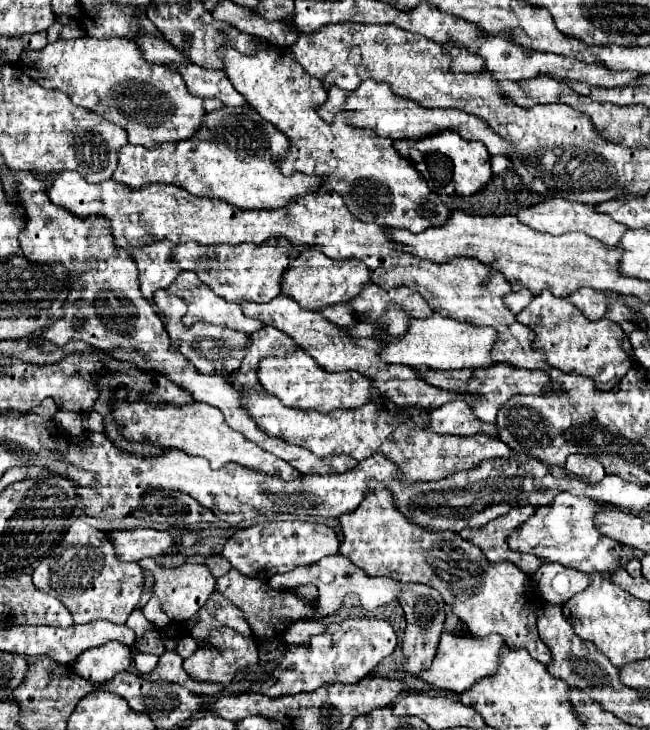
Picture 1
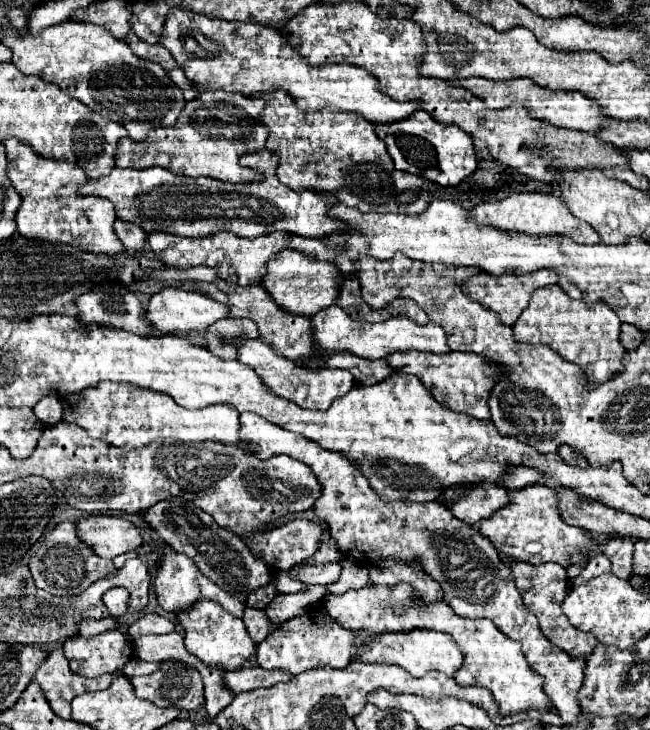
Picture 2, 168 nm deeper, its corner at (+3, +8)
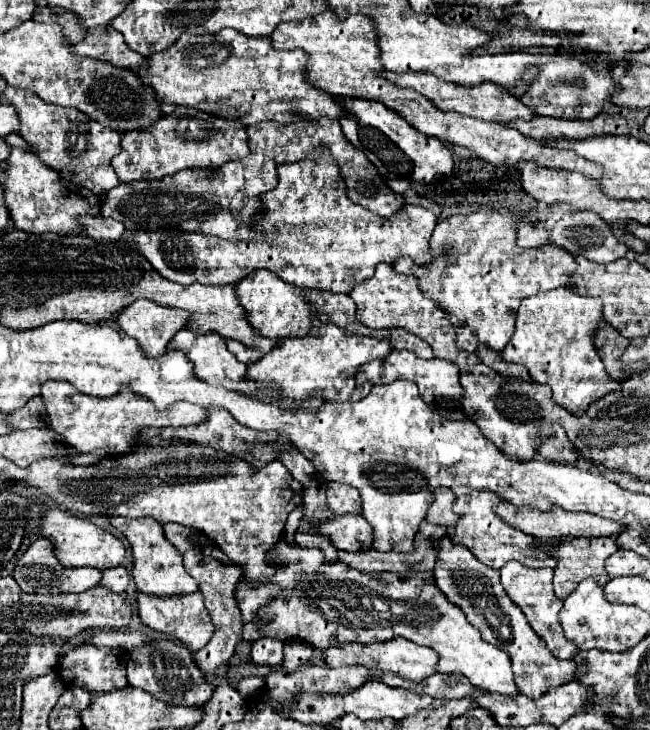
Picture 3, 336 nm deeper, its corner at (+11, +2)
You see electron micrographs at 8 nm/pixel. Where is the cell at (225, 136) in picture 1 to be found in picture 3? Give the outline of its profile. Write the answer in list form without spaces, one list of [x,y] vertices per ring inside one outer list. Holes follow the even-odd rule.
[[[177,107],[171,115],[161,117],[157,123],[157,131],[129,131],[123,137],[139,137],[131,139],[131,143],[123,143],[123,151],[113,157],[111,165],[121,177],[121,181],[137,181],[137,179],[163,179],[167,175],[175,175],[181,169],[205,169],[217,171],[223,163],[231,159],[245,157],[249,153],[247,145],[247,129],[241,121],[225,119],[219,115],[211,115],[205,111],[197,111],[193,107]],[[153,139],[153,141],[145,141]],[[125,169],[133,169],[133,175],[125,175]]]

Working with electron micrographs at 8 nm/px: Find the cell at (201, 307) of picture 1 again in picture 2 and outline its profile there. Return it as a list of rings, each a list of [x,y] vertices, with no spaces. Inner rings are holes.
[[[169,287],[149,299],[145,317],[153,325],[153,329],[161,333],[177,333],[177,331],[193,333],[193,331],[203,331],[209,325],[213,325],[217,319],[227,317],[227,305],[221,305],[213,301],[211,297],[205,297],[203,293],[197,293],[197,291],[183,291],[177,287]]]

